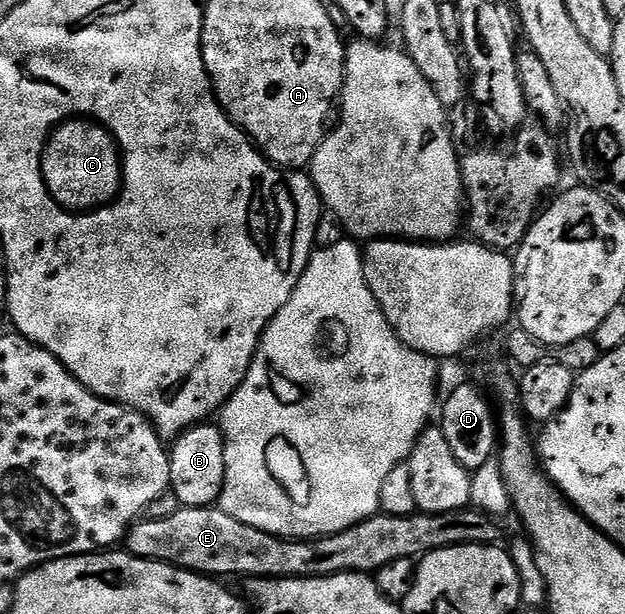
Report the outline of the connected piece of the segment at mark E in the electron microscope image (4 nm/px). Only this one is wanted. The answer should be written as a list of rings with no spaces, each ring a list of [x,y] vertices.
[[[220,507],[209,509],[175,508],[171,517],[154,517],[151,521],[139,520],[131,525],[129,533],[124,538],[125,552],[133,557],[159,561],[175,565],[178,569],[187,569],[193,573],[201,573],[215,579],[230,579],[226,577],[242,577],[241,579],[257,579],[268,577],[331,577],[341,573],[377,574],[378,570],[388,567],[395,559],[409,557],[421,559],[426,554],[457,545],[489,545],[497,542],[499,522],[489,513],[483,513],[477,507],[467,507],[451,513],[417,512],[407,517],[379,512],[366,521],[356,523],[336,535],[315,537],[312,541],[296,541],[288,537],[277,537],[268,531],[260,531],[256,527],[248,527],[248,523],[240,523],[240,519],[232,519]]]

